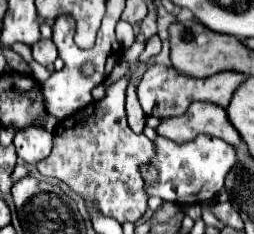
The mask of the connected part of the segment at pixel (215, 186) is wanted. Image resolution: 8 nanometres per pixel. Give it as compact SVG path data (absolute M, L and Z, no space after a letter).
M158 135L154 139L154 147L156 147L156 155L150 159L150 165L158 171L158 181L144 185L146 195L148 197L156 195L164 201L182 203L182 205L214 199L216 193L224 187L224 179L228 171L238 161L236 149L232 145L210 135L198 135L196 139L188 143L180 143L180 145Z

